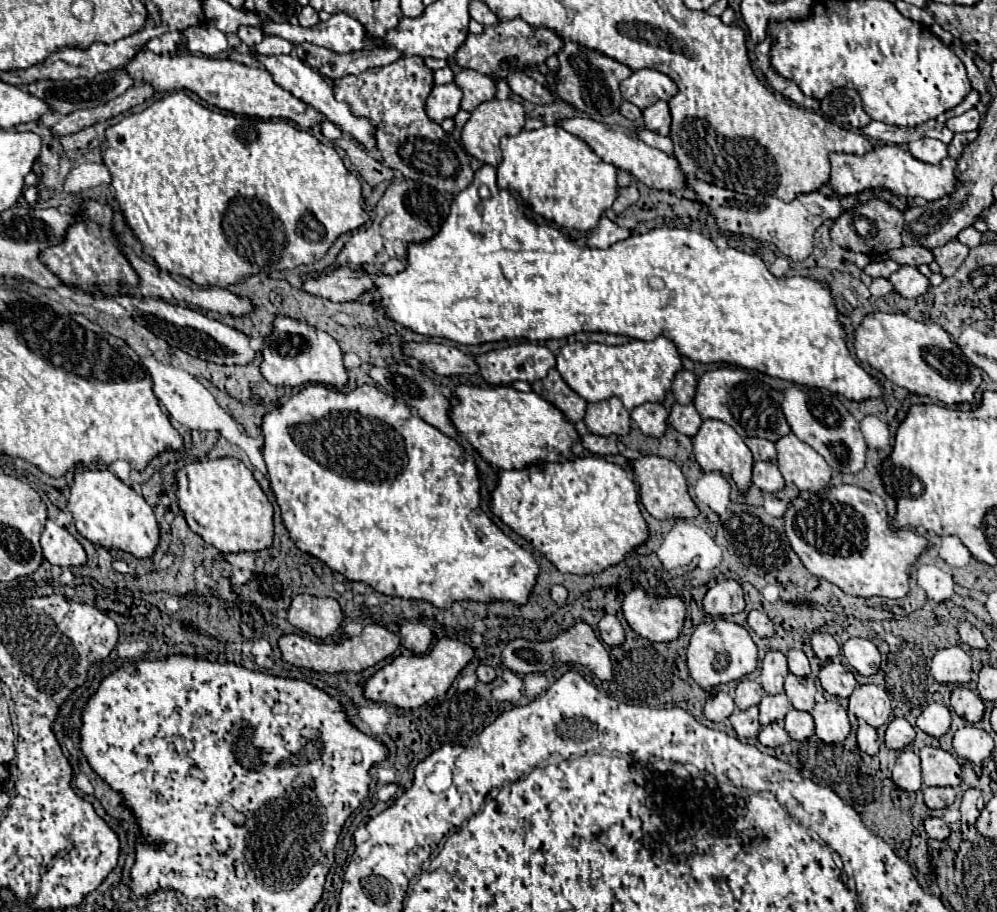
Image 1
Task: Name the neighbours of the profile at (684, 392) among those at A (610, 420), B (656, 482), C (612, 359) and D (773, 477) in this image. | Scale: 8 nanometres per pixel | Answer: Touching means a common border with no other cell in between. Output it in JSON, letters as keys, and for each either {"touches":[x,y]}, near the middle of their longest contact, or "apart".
{"A":"apart","B":"apart","C":{"touches":[673,378]},"D":"apart"}

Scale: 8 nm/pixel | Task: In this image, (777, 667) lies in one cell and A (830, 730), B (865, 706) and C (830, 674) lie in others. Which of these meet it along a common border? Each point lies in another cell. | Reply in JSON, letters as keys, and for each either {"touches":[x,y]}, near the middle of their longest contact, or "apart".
{"A":"apart","B":"apart","C":"apart"}

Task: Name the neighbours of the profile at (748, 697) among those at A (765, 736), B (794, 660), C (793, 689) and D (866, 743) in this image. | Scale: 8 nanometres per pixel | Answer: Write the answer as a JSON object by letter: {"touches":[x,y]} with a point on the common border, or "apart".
{"A":"apart","B":"apart","C":"apart","D":"apart"}

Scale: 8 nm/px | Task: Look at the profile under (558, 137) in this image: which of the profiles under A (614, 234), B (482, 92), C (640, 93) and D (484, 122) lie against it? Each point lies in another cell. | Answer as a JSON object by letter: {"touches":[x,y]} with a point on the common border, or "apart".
{"A":{"touches":[596,226]},"B":"apart","C":"apart","D":{"touches":[501,149]}}

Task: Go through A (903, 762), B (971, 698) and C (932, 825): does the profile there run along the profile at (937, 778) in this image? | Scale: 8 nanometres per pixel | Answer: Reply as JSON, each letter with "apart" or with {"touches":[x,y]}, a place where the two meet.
{"A":{"touches":[920,767]},"B":"apart","C":"apart"}

